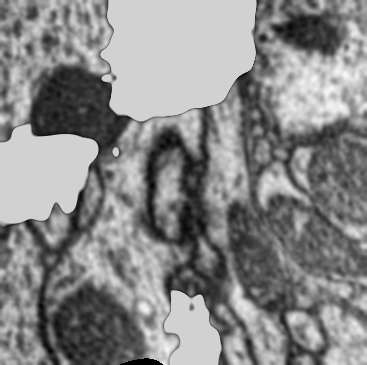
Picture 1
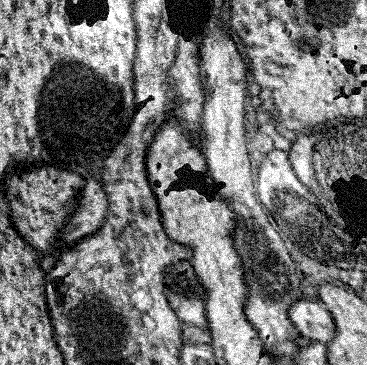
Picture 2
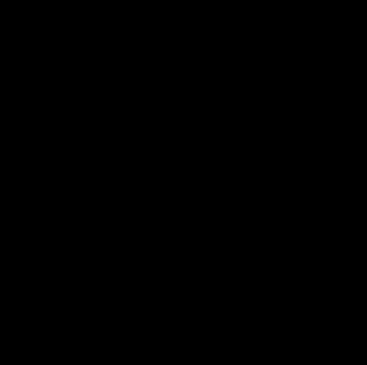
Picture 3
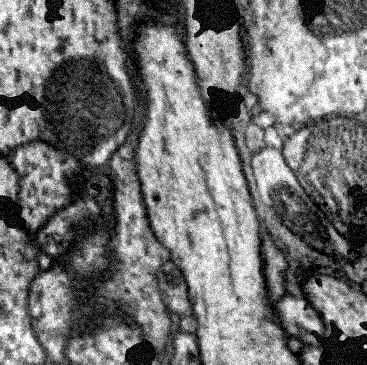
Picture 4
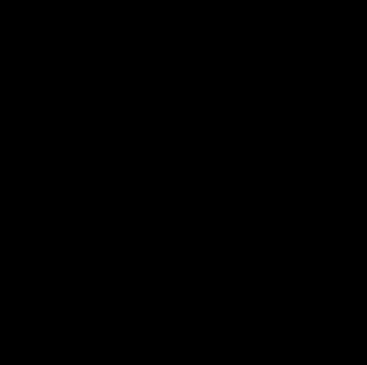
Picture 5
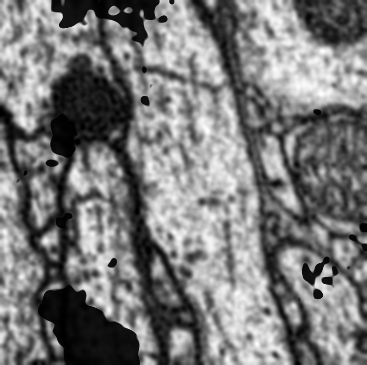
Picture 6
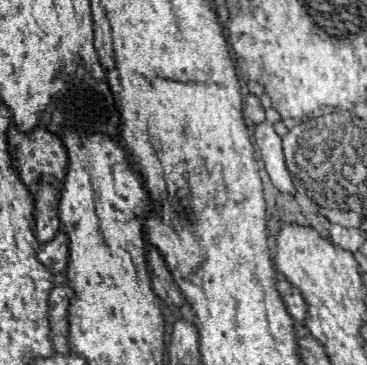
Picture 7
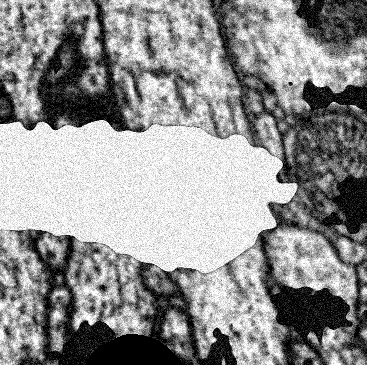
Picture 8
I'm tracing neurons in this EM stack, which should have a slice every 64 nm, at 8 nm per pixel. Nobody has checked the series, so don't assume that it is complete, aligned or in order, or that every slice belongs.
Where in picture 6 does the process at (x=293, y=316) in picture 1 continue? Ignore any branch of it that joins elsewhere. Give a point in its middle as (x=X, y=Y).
(x=292, y=310)

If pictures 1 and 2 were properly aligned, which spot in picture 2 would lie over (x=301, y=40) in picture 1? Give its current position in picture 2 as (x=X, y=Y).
(x=293, y=50)

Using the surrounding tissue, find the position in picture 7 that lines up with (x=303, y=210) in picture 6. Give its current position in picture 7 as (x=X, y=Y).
(x=306, y=206)

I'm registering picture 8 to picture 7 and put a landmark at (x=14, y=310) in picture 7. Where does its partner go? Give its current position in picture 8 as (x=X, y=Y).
(x=11, y=315)

